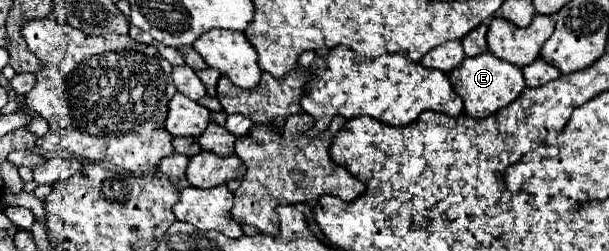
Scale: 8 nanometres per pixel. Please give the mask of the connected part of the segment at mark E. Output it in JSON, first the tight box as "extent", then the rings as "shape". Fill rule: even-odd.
{"extent":[448,53,526,119],"shape":[[[482,53],[478,57],[466,57],[460,63],[460,67],[456,67],[452,73],[448,73],[448,77],[450,77],[454,91],[464,101],[464,113],[468,113],[470,117],[476,117],[476,119],[488,117],[494,111],[502,109],[504,105],[510,105],[516,97],[520,97],[520,93],[526,87],[522,69],[518,65],[512,65],[510,61],[498,59],[492,53]]]}

